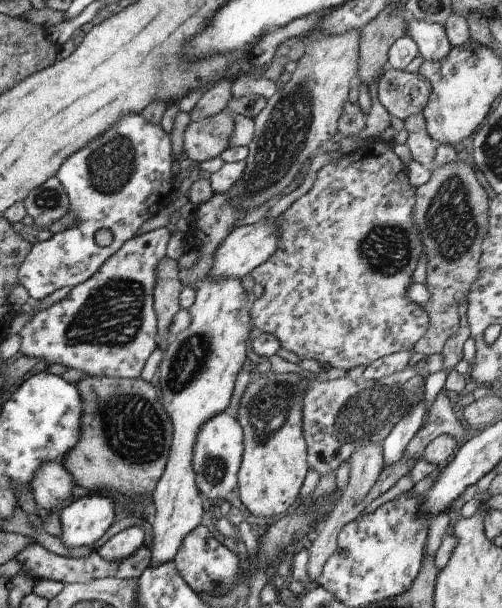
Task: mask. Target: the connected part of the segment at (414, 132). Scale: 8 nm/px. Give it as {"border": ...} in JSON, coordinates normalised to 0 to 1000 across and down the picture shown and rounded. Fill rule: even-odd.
{"border":[[[839,186],[803,197],[811,217],[809,238],[823,263],[841,273],[857,273],[869,250],[867,232],[851,219],[845,192]]]}

